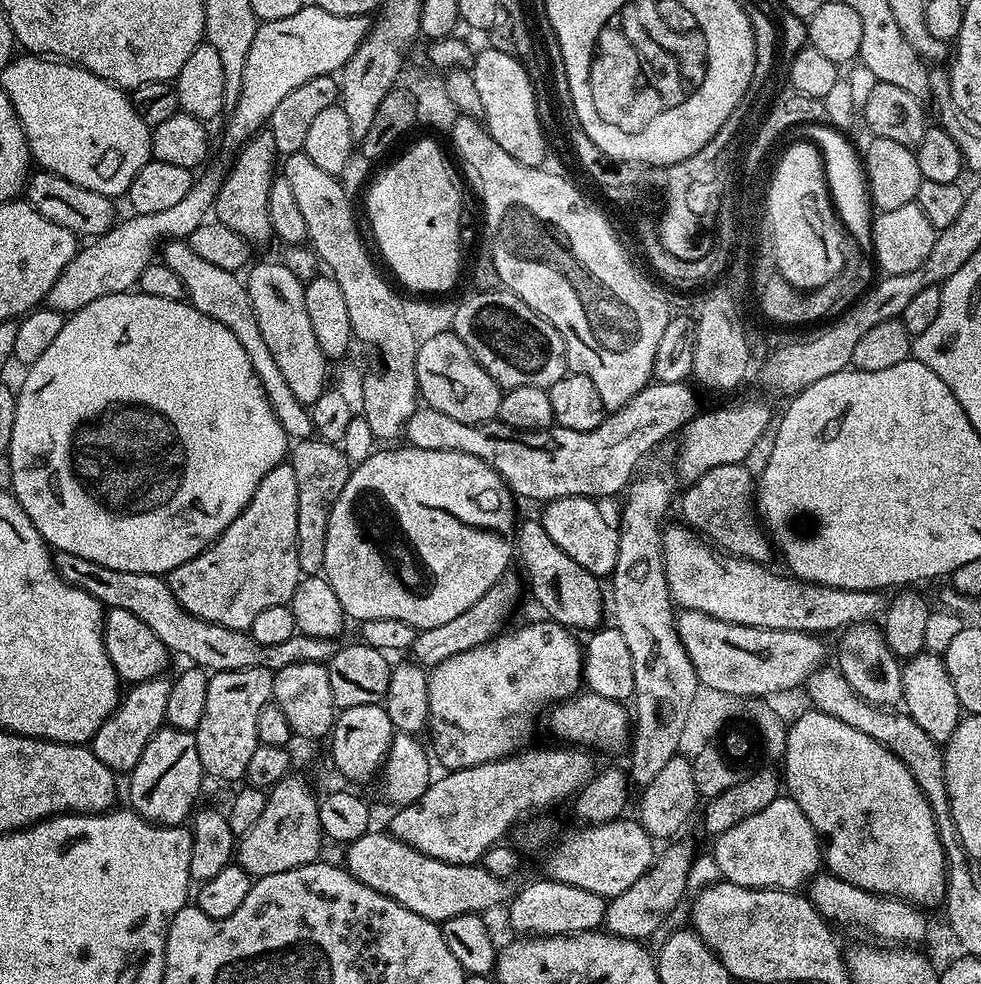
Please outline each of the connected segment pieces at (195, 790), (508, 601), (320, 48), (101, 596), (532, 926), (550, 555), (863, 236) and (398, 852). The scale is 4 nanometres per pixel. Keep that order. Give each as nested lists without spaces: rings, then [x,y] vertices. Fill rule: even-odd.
[[[165,726],[150,738],[138,766],[127,777],[128,800],[132,811],[144,820],[165,826],[180,826],[193,815],[200,796],[200,783],[206,780],[202,762],[198,758],[198,746],[193,733]]]
[[[506,574],[498,582],[494,582],[494,586],[490,586],[490,590],[486,590],[486,594],[482,594],[482,598],[478,598],[478,602],[470,606],[470,610],[466,610],[466,614],[458,614],[458,618],[442,626],[417,631],[410,649],[411,663],[419,664],[425,670],[431,670],[439,666],[446,658],[452,658],[454,654],[476,648],[493,639],[505,627],[503,624],[507,622],[508,615],[515,610],[516,603],[520,600],[522,580],[519,575],[518,577],[512,575]]]
[[[305,6],[290,18],[265,20],[257,27],[250,54],[246,54],[246,70],[242,70],[242,90],[234,110],[227,113],[224,144],[231,150],[240,149],[255,132],[267,125],[278,102],[302,82],[310,78],[339,73],[344,63],[358,50],[368,36],[370,20],[363,16],[339,16],[315,6]]]
[[[56,552],[54,563],[56,572],[67,584],[86,590],[95,600],[99,600],[105,609],[130,610],[134,618],[142,618],[142,622],[146,622],[146,626],[150,626],[150,630],[158,634],[158,638],[168,647],[169,653],[176,655],[177,652],[195,667],[205,669],[209,673],[264,668],[267,672],[275,674],[291,664],[324,664],[336,653],[338,647],[336,640],[299,634],[274,646],[262,646],[262,642],[252,637],[251,631],[234,630],[191,616],[174,598],[163,575],[151,576],[141,572],[110,570],[110,566],[98,566],[98,562],[78,558],[78,554],[69,552]]]
[[[541,878],[528,884],[520,893],[511,897],[508,920],[516,934],[534,936],[563,936],[573,932],[590,932],[599,929],[604,922],[606,900],[603,896],[566,885],[558,880]]]
[[[521,519],[514,541],[518,549],[518,564],[524,567],[523,575],[526,584],[532,587],[532,596],[545,608],[547,615],[557,624],[564,625],[569,630],[588,628],[595,630],[601,627],[603,616],[606,616],[606,596],[600,593],[601,581],[590,574],[570,554],[566,554],[546,534],[543,523],[539,519]],[[528,575],[528,580],[527,576]]]
[[[827,119],[817,120],[810,128],[811,135],[817,137],[823,147],[828,165],[828,174],[832,186],[832,195],[836,201],[844,223],[862,243],[871,245],[874,240],[874,197],[868,175],[868,165],[862,148],[856,145],[856,140],[847,128],[829,123]]]
[[[370,830],[362,838],[352,841],[347,845],[345,852],[348,853],[345,854],[343,863],[347,872],[358,882],[378,890],[392,900],[397,900],[402,906],[414,910],[414,914],[443,922],[460,916],[463,912],[487,913],[487,908],[500,903],[503,905],[509,899],[509,881],[490,874],[479,863],[442,862],[438,858],[414,850],[387,831],[384,832]]]

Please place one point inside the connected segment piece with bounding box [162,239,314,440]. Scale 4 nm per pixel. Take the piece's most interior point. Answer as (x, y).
(219, 294)

